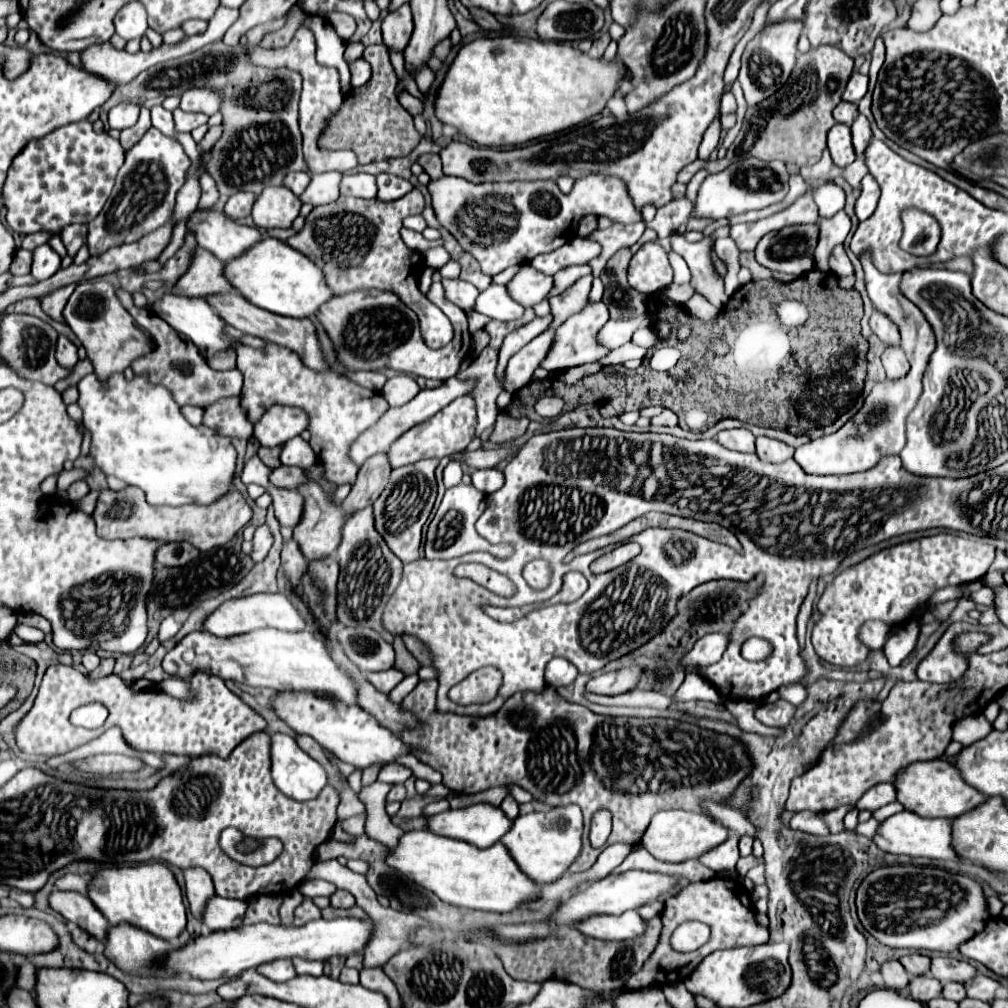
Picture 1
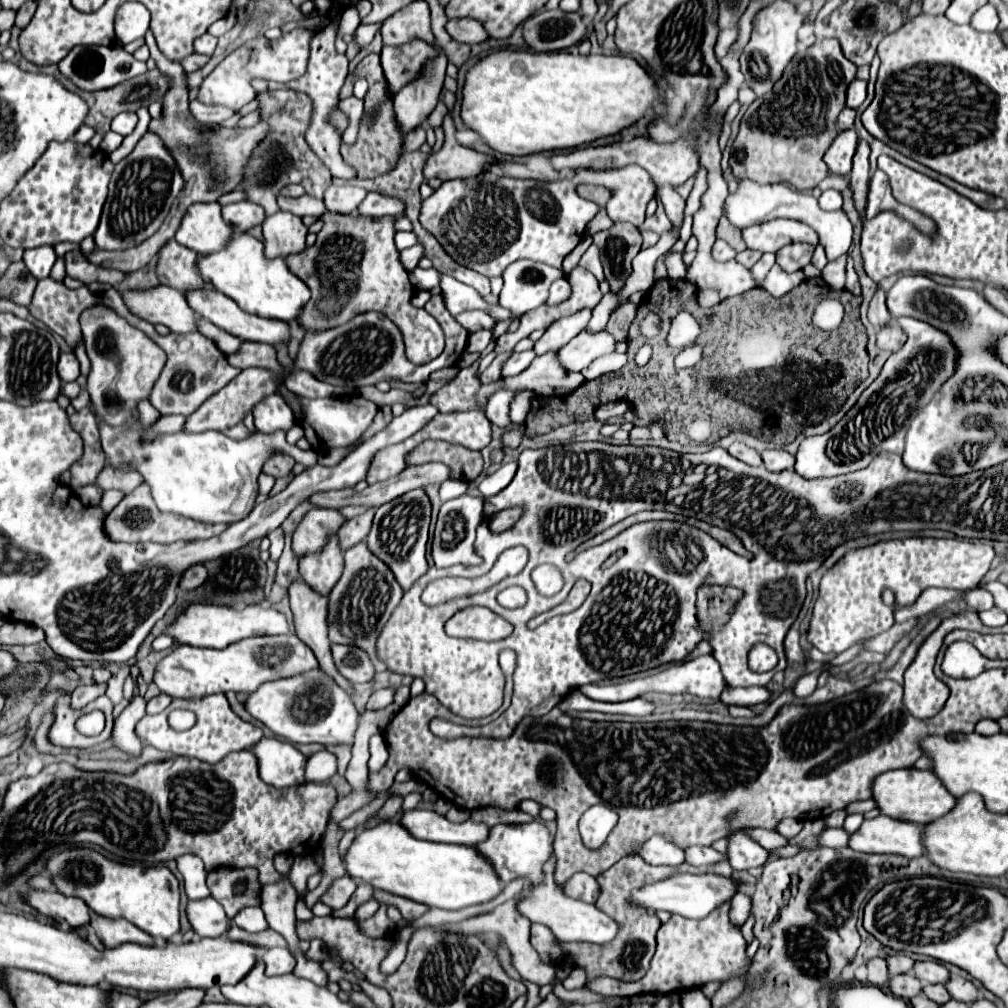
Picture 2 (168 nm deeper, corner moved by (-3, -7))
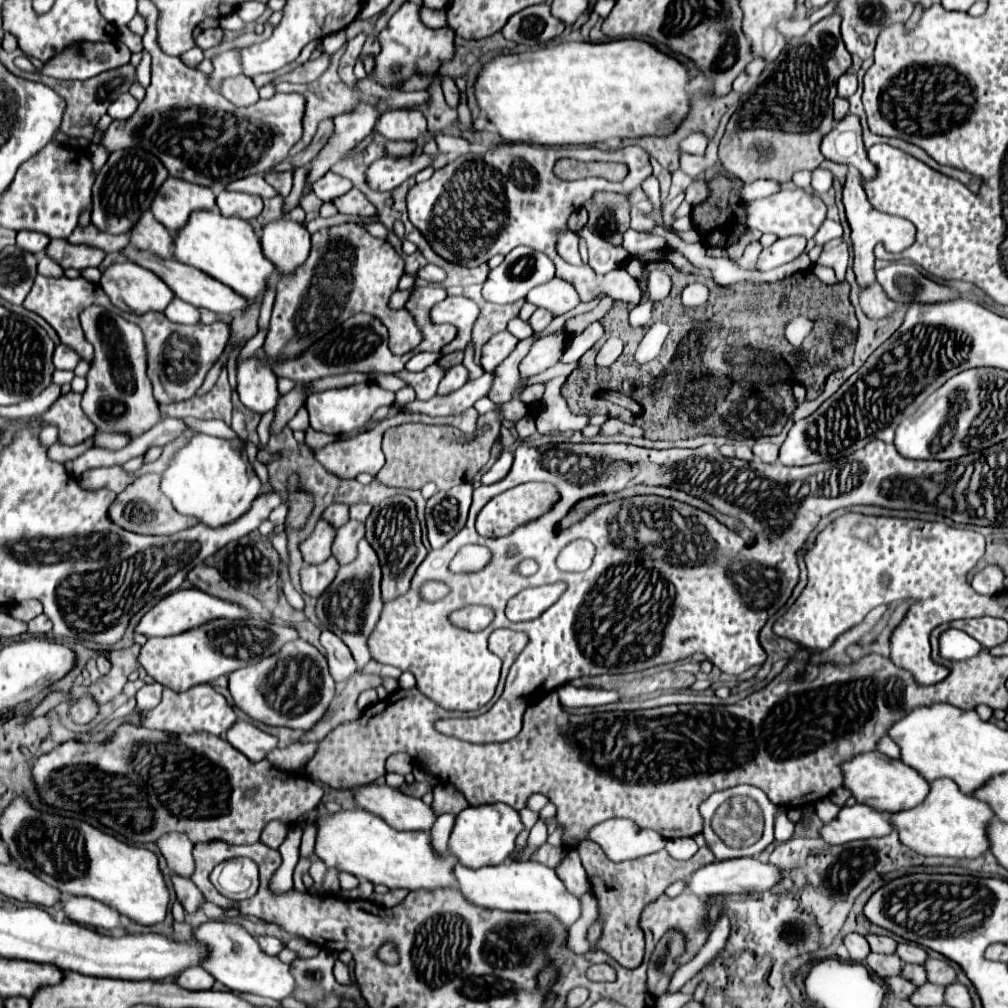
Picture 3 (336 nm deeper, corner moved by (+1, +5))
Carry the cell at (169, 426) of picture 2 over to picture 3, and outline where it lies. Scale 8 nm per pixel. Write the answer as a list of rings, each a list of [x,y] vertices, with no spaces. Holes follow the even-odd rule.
[[[94,434],[94,448],[106,448],[106,450],[120,450],[128,444],[128,436],[120,436],[120,434]]]

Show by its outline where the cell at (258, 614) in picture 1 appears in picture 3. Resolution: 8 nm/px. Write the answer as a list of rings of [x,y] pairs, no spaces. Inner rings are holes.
[[[190,588],[190,590],[176,590],[172,594],[168,594],[166,598],[162,598],[156,606],[152,606],[144,616],[142,620],[138,622],[138,626],[134,628],[134,632],[138,634],[144,634],[144,636],[172,636],[172,634],[178,634],[178,632],[186,632],[190,628],[196,628],[208,620],[214,620],[214,618],[244,618],[248,616],[248,612],[232,602],[226,602],[226,600],[220,600],[220,598],[214,598],[206,592],[200,592],[198,588]]]

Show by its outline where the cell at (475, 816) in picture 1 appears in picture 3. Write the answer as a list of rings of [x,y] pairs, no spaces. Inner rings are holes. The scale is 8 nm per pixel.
[[[362,784],[360,788],[348,788],[348,790],[352,790],[352,796],[354,796],[354,802],[356,802],[358,808],[362,808],[366,812],[370,810],[372,814],[382,816],[392,828],[398,828],[398,830],[430,830],[434,820],[436,820],[432,808],[426,806],[422,800],[406,796],[400,790],[390,788],[386,784]]]

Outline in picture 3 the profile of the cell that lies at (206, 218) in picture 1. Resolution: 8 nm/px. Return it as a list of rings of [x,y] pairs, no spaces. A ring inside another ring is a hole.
[[[174,176],[166,178],[166,184],[154,196],[154,204],[150,204],[152,214],[158,222],[164,224],[168,232],[178,232],[192,210],[204,208],[212,210],[216,206],[216,196],[210,188],[198,184],[186,184],[186,180],[178,180]]]

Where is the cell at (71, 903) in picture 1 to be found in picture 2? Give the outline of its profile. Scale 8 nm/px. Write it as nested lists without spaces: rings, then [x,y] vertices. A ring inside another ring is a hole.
[[[30,890],[26,894],[26,900],[30,906],[34,906],[38,912],[50,916],[56,922],[68,922],[72,928],[82,928],[90,926],[92,914],[90,908],[82,898],[72,898],[72,896],[62,896],[60,892],[54,890]]]

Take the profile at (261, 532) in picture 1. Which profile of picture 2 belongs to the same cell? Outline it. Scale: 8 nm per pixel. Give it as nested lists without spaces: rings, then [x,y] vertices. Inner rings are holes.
[[[276,528],[274,532],[268,534],[270,538],[270,560],[278,560],[280,554],[282,554],[282,548],[284,548],[284,534],[282,534],[282,528]]]

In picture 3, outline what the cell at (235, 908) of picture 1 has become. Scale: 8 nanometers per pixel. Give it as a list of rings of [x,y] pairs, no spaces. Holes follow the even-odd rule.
[[[172,874],[172,886],[176,892],[176,898],[182,902],[186,912],[194,912],[200,908],[200,904],[204,902],[202,892],[192,884],[190,878],[182,878],[178,874]]]

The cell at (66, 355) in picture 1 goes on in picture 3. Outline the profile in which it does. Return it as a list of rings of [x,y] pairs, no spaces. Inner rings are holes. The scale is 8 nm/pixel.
[[[64,344],[56,346],[56,350],[54,350],[54,366],[58,370],[74,370],[78,360],[80,360],[80,356],[74,350],[70,350],[68,346],[64,346]]]

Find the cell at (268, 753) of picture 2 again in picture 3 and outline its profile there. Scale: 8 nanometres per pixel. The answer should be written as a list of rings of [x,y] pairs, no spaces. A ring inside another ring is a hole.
[[[236,722],[230,726],[230,730],[224,734],[224,738],[242,754],[248,756],[248,760],[264,760],[264,756],[276,748],[278,740],[262,730],[258,730],[250,722]]]

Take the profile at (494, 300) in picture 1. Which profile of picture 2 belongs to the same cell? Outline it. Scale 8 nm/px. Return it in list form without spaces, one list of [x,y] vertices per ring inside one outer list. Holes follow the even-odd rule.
[[[468,310],[456,316],[456,320],[468,330],[468,332],[478,332],[478,330],[490,330],[492,326],[496,326],[496,320],[492,318],[492,314],[488,310]]]

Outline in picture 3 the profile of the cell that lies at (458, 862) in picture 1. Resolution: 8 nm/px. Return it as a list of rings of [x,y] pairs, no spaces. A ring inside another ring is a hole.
[[[340,810],[316,820],[316,856],[328,866],[340,872],[366,878],[372,884],[384,884],[392,888],[450,888],[456,884],[452,868],[458,864],[454,856],[436,856],[430,846],[428,832],[398,832],[388,826],[380,816],[366,810]]]

